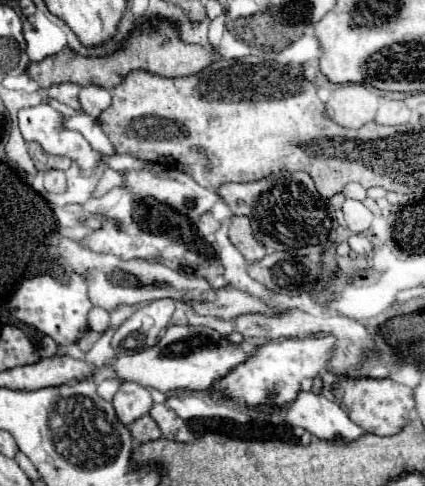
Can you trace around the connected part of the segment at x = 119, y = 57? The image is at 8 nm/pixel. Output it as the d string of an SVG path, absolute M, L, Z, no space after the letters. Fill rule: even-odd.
M154 20L154 22L146 22L142 26L138 26L130 40L126 42L126 46L112 54L110 58L84 58L74 54L72 50L64 48L60 54L48 56L40 62L30 62L26 66L26 74L38 82L40 88L50 88L54 84L62 84L62 82L70 82L70 84L78 84L78 86L100 86L100 88L114 88L118 86L126 74L130 74L132 70L146 70L150 74L156 76L166 76L166 78L176 78L176 76L190 76L190 74L198 74L200 70L204 70L206 66L210 66L214 60L218 60L218 56L212 52L210 46L190 46L184 44L178 38L178 30L172 22L166 20Z

